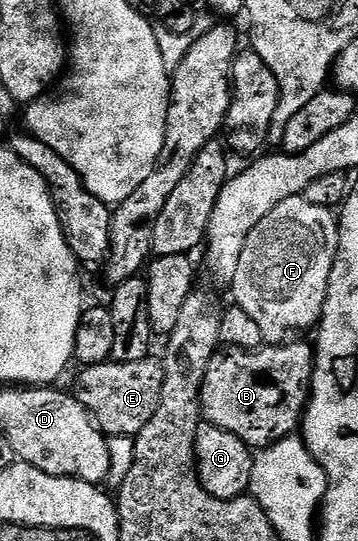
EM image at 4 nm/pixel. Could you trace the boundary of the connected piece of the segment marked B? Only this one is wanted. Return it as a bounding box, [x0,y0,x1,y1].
[202,342,316,449]

